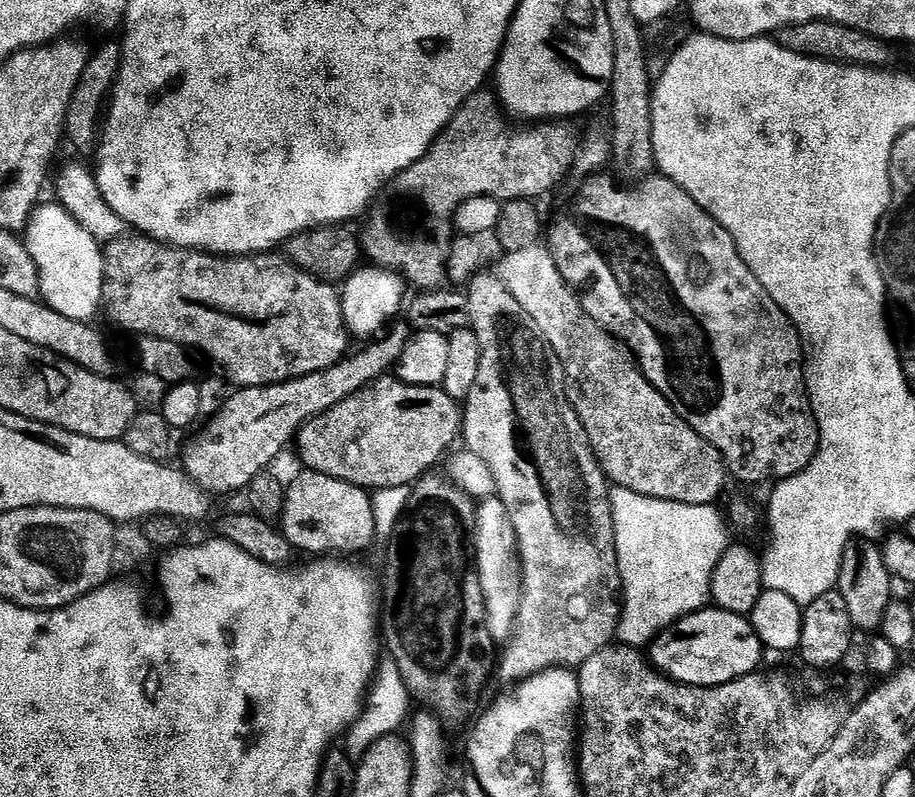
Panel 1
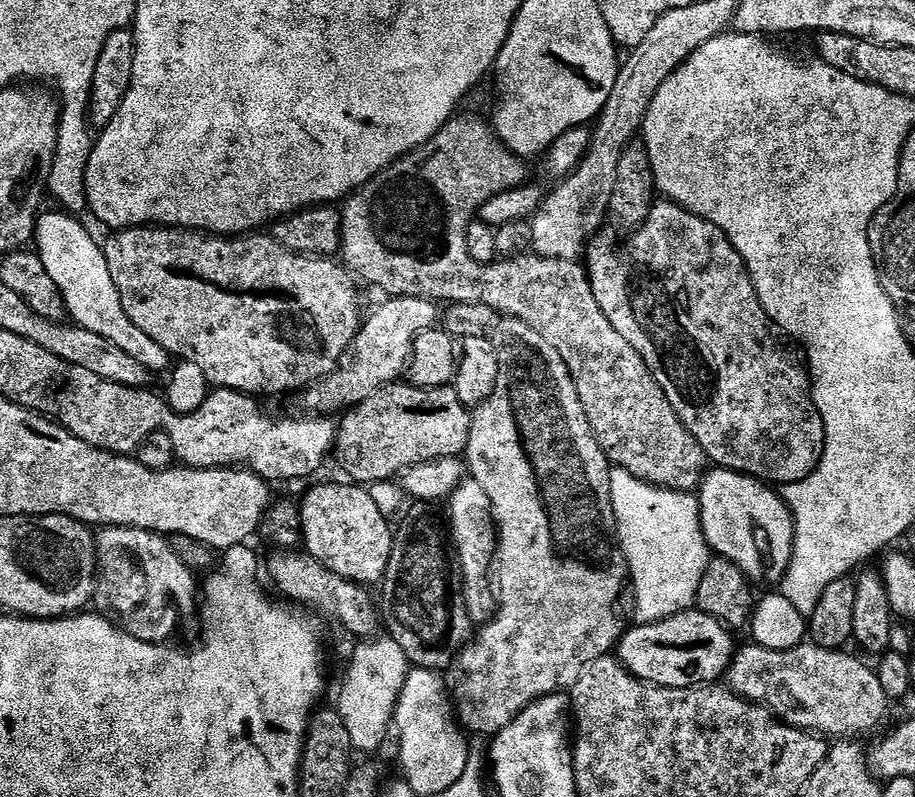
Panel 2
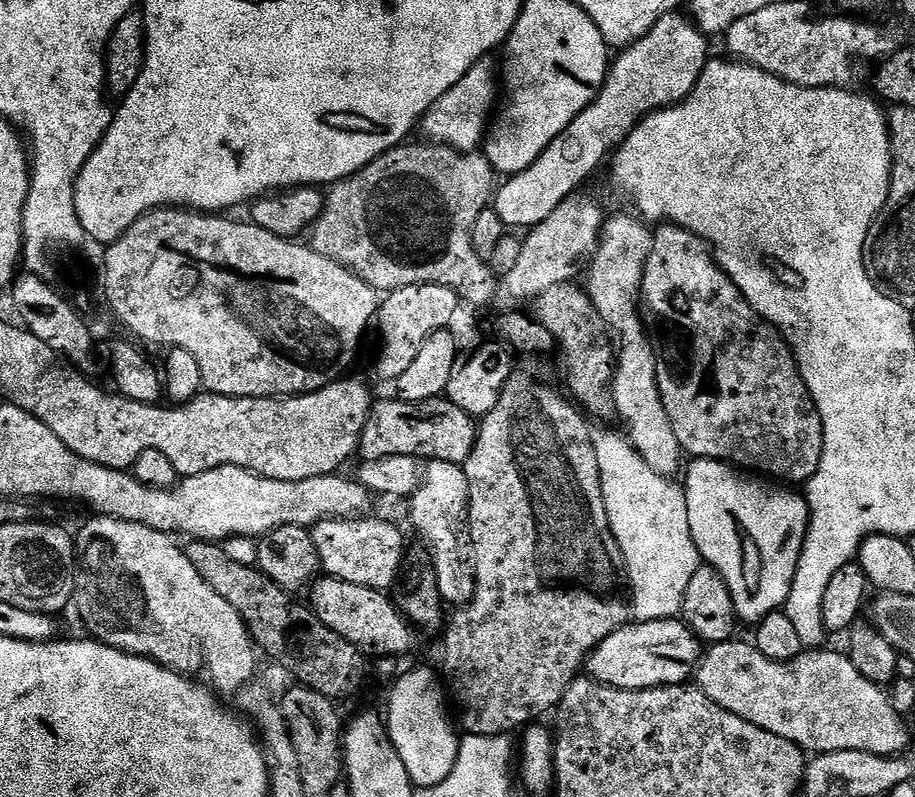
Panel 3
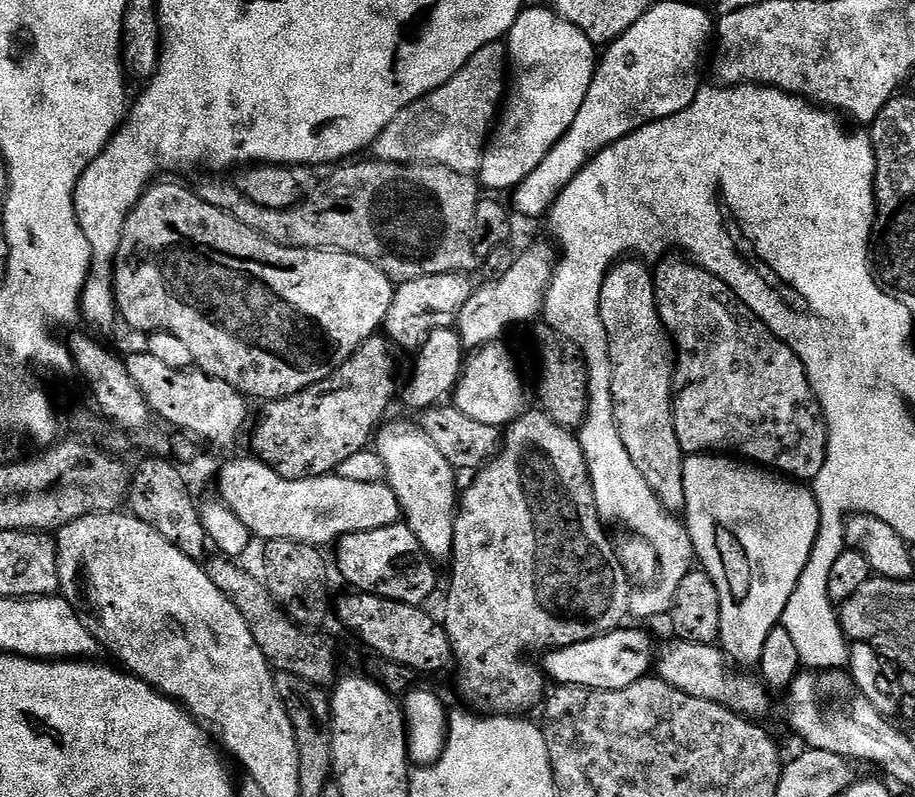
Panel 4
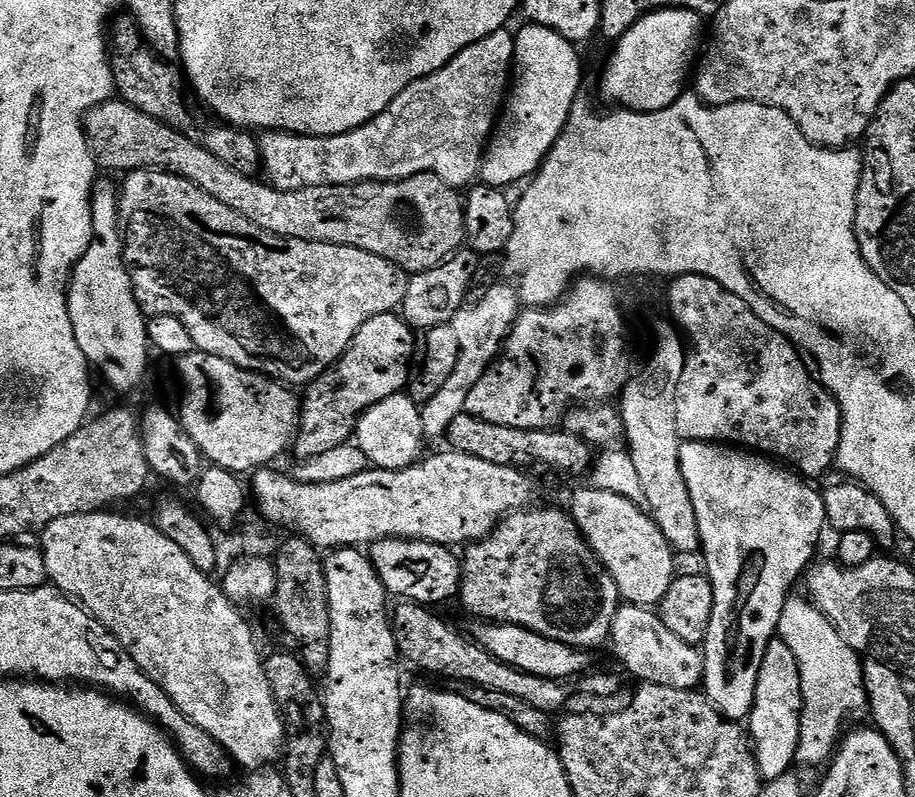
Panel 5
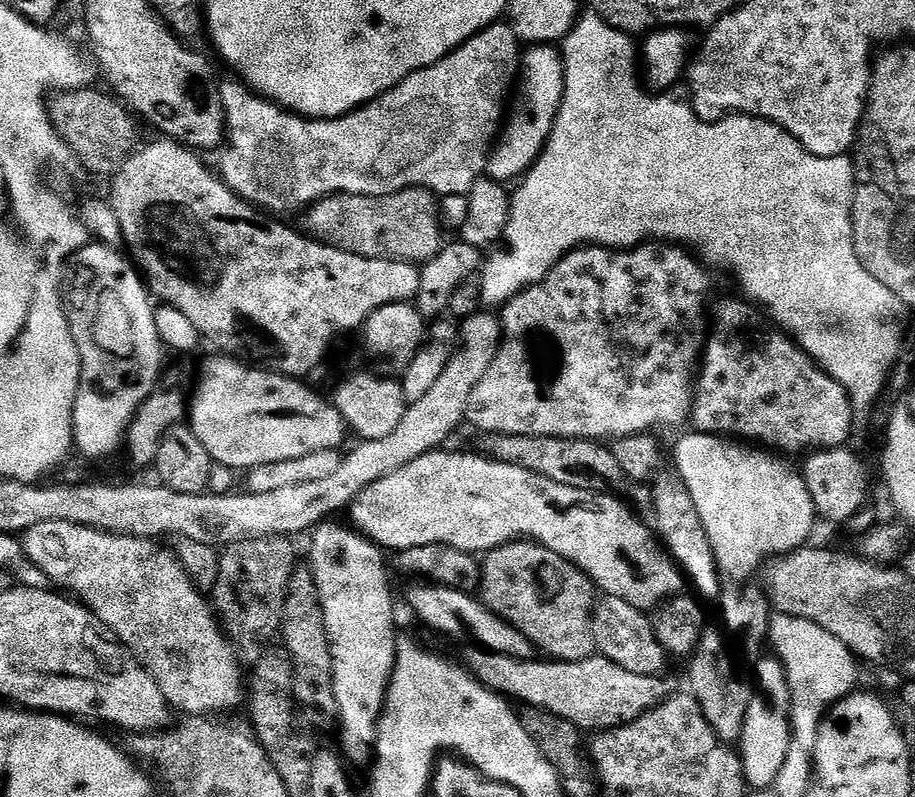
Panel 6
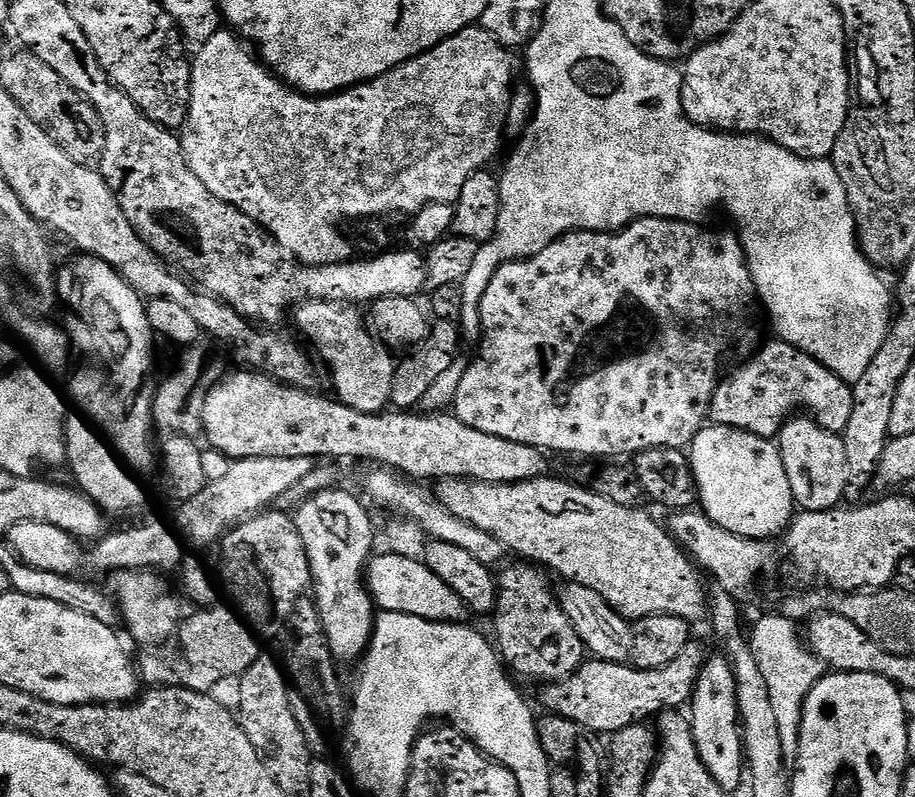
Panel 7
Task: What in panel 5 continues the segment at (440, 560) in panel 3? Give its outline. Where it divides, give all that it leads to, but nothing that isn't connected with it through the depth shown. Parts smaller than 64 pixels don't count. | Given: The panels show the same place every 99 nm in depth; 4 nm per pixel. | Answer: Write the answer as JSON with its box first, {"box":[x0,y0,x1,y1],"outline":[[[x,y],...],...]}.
{"box":[354,392,425,470],"outline":[[[395,392],[360,415],[360,421],[356,423],[354,443],[360,447],[362,454],[366,454],[371,467],[398,470],[409,468],[421,459],[420,440],[425,439],[421,411],[421,405],[411,396],[404,392]]]}

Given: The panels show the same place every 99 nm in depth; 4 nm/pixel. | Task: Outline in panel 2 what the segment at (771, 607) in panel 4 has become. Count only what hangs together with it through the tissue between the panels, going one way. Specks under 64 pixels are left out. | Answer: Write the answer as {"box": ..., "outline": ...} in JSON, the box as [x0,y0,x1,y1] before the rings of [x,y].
{"box":[698,467,796,585],"outline":[[[721,467],[712,471],[698,489],[700,521],[709,549],[719,559],[732,560],[753,585],[779,585],[792,561],[796,533],[792,511],[783,495],[752,476]]]}

